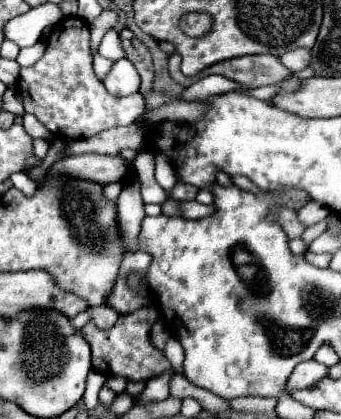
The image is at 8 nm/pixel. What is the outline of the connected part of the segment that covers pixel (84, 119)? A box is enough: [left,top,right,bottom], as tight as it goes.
[17,17,145,139]

